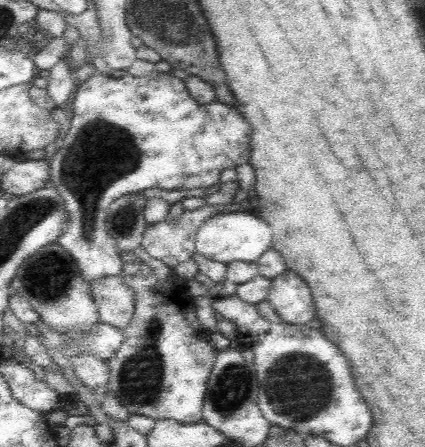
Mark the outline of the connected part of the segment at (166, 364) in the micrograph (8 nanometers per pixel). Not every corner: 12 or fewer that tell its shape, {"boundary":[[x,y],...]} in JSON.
{"boundary":[[140,259],[107,361],[130,414],[200,422],[218,350],[187,280]]}

